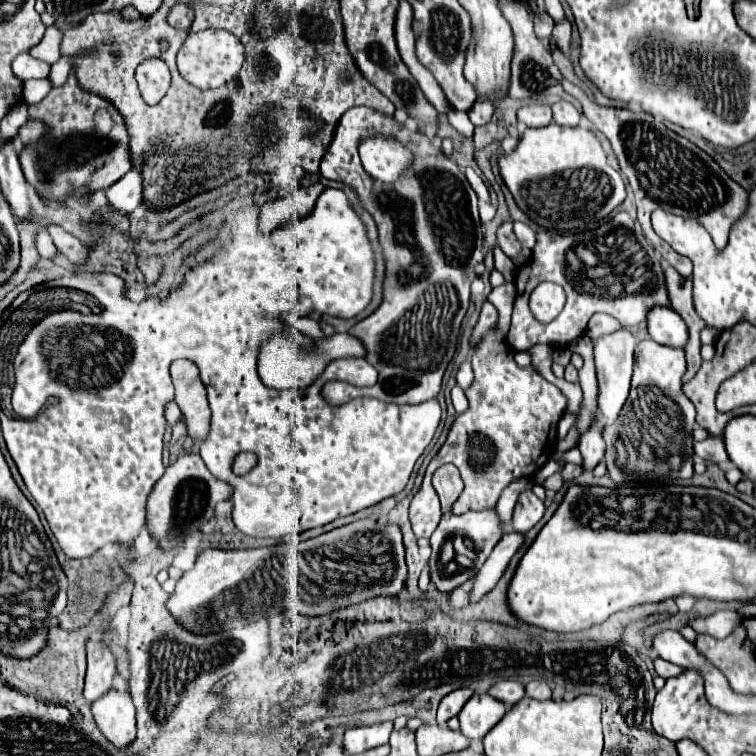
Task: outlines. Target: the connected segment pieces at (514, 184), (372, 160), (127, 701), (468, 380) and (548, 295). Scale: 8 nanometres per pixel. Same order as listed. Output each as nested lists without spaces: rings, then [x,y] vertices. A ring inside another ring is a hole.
[[[552,122],[544,128],[528,128],[522,134],[516,150],[510,156],[502,156],[498,160],[498,166],[516,204],[528,214],[530,220],[548,230],[568,232],[582,228],[588,222],[598,222],[606,218],[616,206],[620,206],[626,198],[626,186],[622,182],[622,176],[610,166],[608,156],[596,134],[582,126],[564,128]]]
[[[374,134],[362,140],[360,158],[364,170],[378,182],[392,184],[412,166],[414,152],[400,140],[384,134]]]
[[[116,688],[92,702],[92,714],[98,730],[116,746],[130,744],[136,736],[136,708],[128,692]]]
[[[466,360],[466,362],[460,366],[460,370],[458,370],[458,374],[456,374],[456,380],[458,380],[458,386],[460,386],[462,390],[468,390],[468,388],[472,386],[472,382],[474,382],[474,372],[472,372],[472,366],[470,366],[470,360]]]
[[[554,282],[538,284],[530,294],[532,316],[540,322],[552,322],[564,308],[564,304],[566,304],[564,288],[560,288]]]

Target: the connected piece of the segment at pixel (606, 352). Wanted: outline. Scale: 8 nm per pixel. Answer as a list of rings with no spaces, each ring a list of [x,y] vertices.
[[[620,328],[608,336],[602,336],[594,342],[594,356],[596,356],[596,372],[598,372],[598,410],[602,412],[604,424],[614,424],[630,390],[630,376],[632,376],[632,364],[634,364],[634,348],[636,348],[636,338],[630,330]]]

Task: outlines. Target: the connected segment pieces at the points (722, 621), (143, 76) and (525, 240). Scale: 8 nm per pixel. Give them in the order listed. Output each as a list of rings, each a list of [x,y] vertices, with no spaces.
[[[718,610],[706,618],[694,618],[690,622],[690,626],[698,634],[710,634],[714,638],[726,638],[740,620],[742,618],[734,610]]]
[[[146,58],[136,68],[136,82],[144,102],[156,105],[166,94],[170,84],[170,70],[162,58]]]
[[[514,222],[514,234],[516,234],[516,238],[522,242],[522,246],[534,248],[534,244],[536,244],[536,232],[534,232],[528,224],[524,224],[524,222]]]

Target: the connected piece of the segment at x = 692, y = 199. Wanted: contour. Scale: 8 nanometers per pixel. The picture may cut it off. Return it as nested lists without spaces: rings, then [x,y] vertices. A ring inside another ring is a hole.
[[[566,78],[562,80],[562,86],[582,104],[584,116],[592,122],[592,126],[610,140],[612,150],[620,162],[620,170],[622,174],[626,174],[630,188],[634,190],[638,222],[642,224],[646,238],[654,246],[662,246],[662,256],[670,264],[674,264],[674,268],[680,274],[684,274],[682,258],[674,252],[666,252],[664,240],[656,236],[650,224],[650,214],[656,208],[664,208],[672,214],[698,220],[700,224],[704,224],[704,228],[708,230],[708,234],[712,236],[712,240],[720,250],[728,244],[728,234],[734,222],[746,214],[748,190],[744,190],[738,182],[734,182],[710,154],[700,150],[690,140],[668,130],[652,114],[646,112],[634,114],[624,108],[600,108],[582,92],[582,88],[568,82]]]

